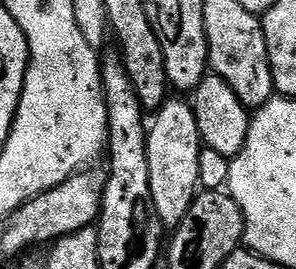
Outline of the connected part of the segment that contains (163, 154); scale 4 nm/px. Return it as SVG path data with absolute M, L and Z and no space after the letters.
M180 95L169 96L151 118L146 147L146 163L150 163L150 195L154 199L154 211L160 216L165 230L173 231L179 227L201 192L201 150L198 119L192 110L191 100Z

